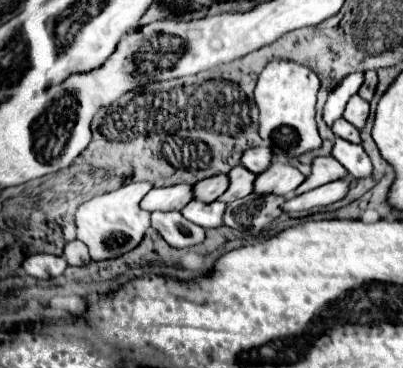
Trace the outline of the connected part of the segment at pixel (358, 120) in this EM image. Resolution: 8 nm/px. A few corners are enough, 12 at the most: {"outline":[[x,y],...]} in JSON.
{"outline":[[354,95],[344,117],[358,129],[366,125],[370,105]]}

